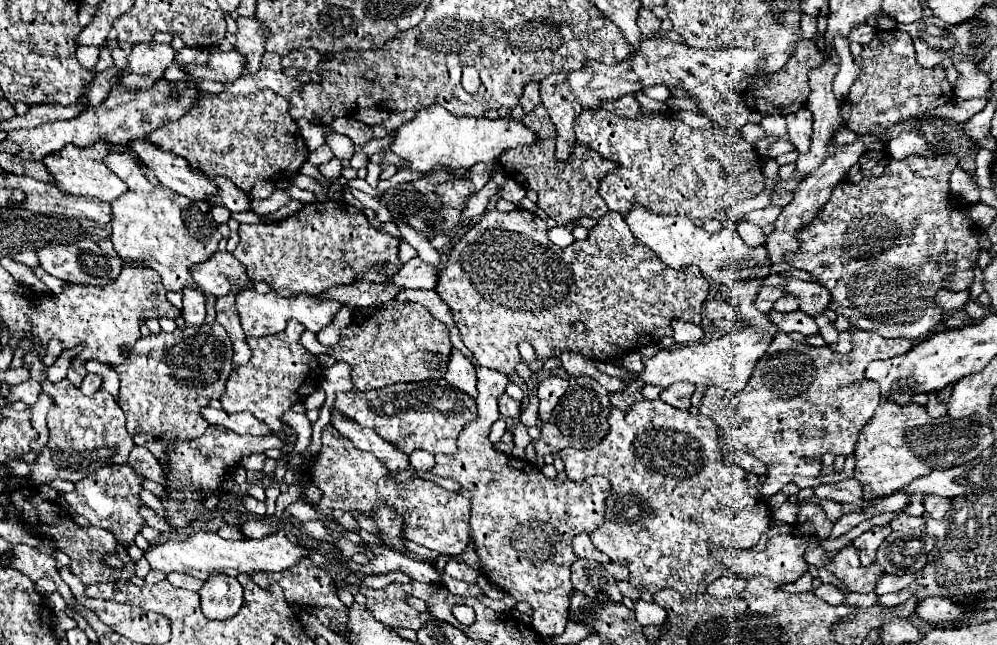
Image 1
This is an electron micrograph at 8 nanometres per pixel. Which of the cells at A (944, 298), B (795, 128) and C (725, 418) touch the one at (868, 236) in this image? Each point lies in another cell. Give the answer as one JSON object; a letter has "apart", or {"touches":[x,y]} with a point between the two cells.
{"A":{"touches":[936,304]},"B":"apart","C":{"touches":[882,335]}}

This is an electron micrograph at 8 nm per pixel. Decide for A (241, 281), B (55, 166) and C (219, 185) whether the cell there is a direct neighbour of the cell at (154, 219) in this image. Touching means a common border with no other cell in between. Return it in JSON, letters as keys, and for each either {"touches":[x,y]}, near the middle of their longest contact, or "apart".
{"A":{"touches":[198,263]},"B":{"touches":[115,174]},"C":{"touches":[184,195]}}

